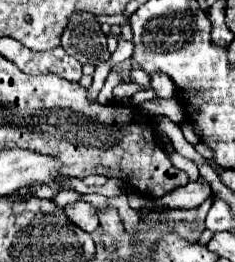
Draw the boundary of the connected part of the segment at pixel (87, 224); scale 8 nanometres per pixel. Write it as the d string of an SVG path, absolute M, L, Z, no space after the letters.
M77 201L69 207L65 207L65 215L73 225L77 225L79 229L83 229L87 233L93 233L99 227L97 209L85 201Z

